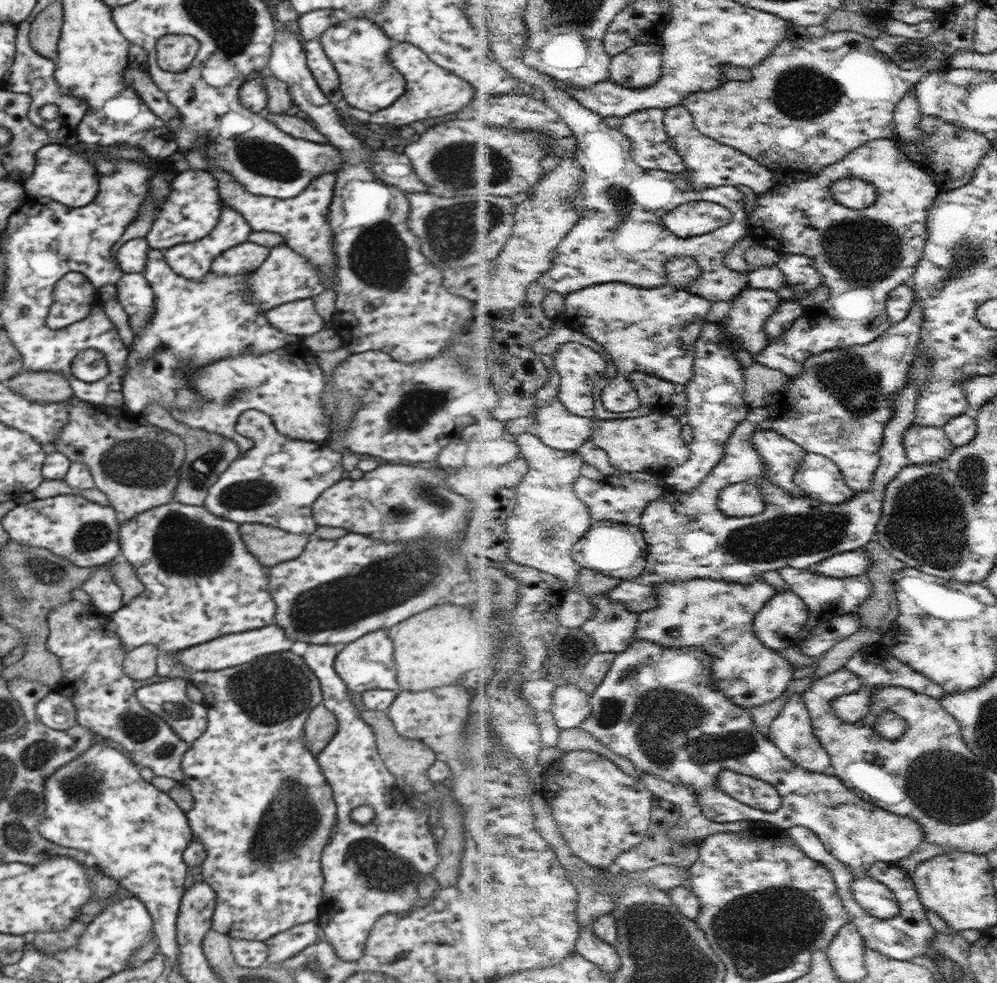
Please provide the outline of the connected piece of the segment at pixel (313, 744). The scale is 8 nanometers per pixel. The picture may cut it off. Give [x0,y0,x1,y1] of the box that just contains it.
[304,704,338,755]

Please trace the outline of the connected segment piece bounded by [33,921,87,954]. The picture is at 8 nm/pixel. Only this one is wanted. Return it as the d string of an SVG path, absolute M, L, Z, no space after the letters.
M74 921L69 927L57 931L42 931L35 933L33 946L45 953L65 951L77 943L78 937L87 927L82 921Z

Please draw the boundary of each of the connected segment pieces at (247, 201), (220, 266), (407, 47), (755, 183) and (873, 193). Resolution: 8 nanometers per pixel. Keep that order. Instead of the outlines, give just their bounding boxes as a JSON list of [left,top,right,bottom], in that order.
[[204,155,337,284],[210,241,270,276],[370,42,474,126],[665,105,776,195],[832,177,879,210]]

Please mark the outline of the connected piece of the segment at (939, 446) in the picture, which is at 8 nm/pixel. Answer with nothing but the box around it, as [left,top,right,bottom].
[906,422,956,464]

